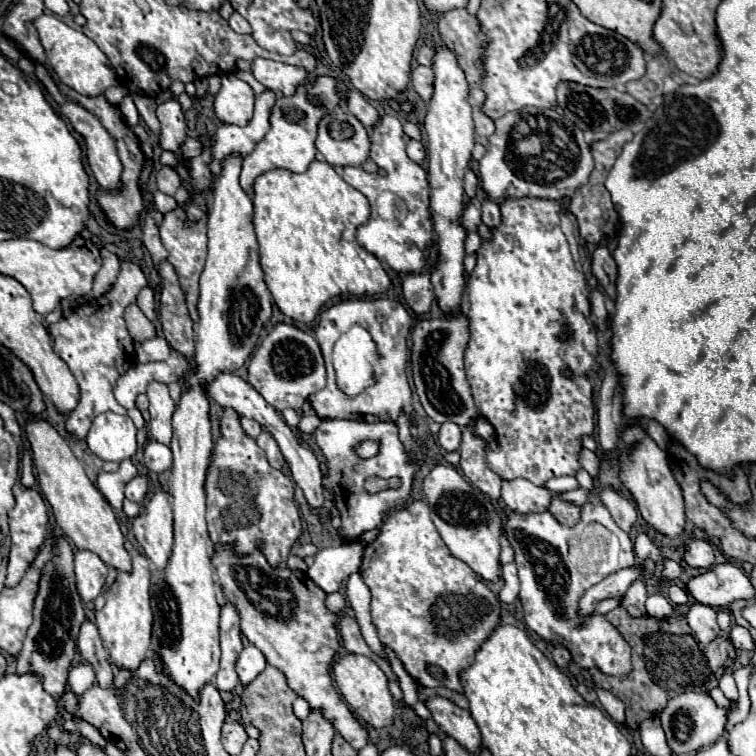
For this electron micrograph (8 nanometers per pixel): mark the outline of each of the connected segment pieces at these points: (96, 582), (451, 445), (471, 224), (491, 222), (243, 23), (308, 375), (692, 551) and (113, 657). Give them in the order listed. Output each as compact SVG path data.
M77 550L73 556L73 564L75 564L77 592L81 600L89 604L101 594L109 568L105 562L101 562L99 556L95 556L89 550Z
M443 422L443 424L441 424L441 430L439 430L439 434L437 434L437 438L439 438L441 448L445 448L447 452L459 450L459 444L461 444L461 428L459 428L457 424Z
M471 198L463 214L463 226L467 228L467 232L471 232L471 230L477 230L479 224L481 224L481 202L477 198Z
M487 198L487 200L483 202L483 222L485 222L489 228L493 228L493 226L497 226L497 224L499 224L499 220L501 220L499 204Z
M233 12L233 14L231 14L231 18L229 18L229 26L231 26L235 32L239 32L239 34L251 34L251 26L249 26L249 22L247 22L239 12Z
M277 324L275 330L261 342L247 368L247 382L277 410L299 410L307 398L319 392L325 384L325 366L317 340L291 324Z
M691 540L685 548L683 560L689 568L709 568L715 562L713 548L703 540Z
M133 556L133 570L129 574L117 574L109 592L105 594L105 606L97 612L99 636L109 652L109 664L117 668L139 668L150 650L153 614L149 606L149 572L151 564L145 556Z

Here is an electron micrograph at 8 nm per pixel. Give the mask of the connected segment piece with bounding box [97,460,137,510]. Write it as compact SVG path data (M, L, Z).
M123 460L119 464L119 470L115 472L101 472L97 476L97 488L101 490L101 494L107 498L107 502L121 510L123 506L123 488L129 480L133 480L137 476L137 468L131 460Z

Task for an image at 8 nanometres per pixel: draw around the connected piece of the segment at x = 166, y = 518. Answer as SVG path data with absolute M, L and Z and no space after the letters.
M159 490L133 520L133 534L149 560L163 570L173 548L173 514L169 494Z

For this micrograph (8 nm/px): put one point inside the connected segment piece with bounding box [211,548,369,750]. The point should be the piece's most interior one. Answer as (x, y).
(283, 613)

